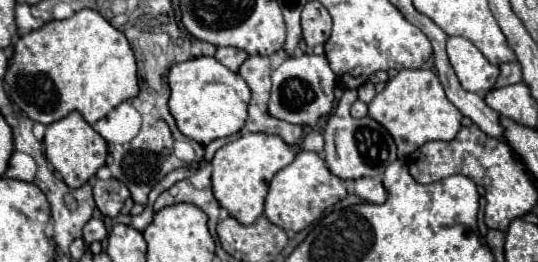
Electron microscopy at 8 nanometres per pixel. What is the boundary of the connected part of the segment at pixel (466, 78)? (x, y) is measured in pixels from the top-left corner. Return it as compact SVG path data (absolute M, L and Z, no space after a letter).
M449 37L447 55L465 91L483 95L497 83L499 67L489 63L469 39Z

